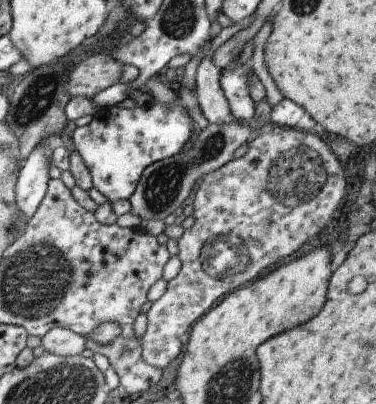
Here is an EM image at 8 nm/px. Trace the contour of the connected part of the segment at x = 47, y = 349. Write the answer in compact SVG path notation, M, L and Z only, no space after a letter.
M55 327L51 328L41 339L43 353L54 356L74 356L84 349L85 339L71 330Z

